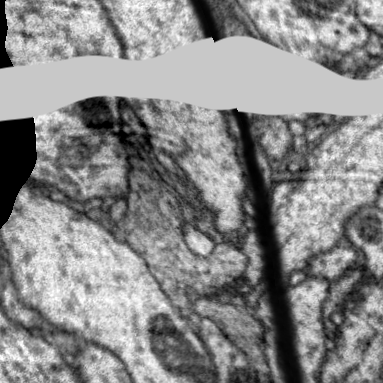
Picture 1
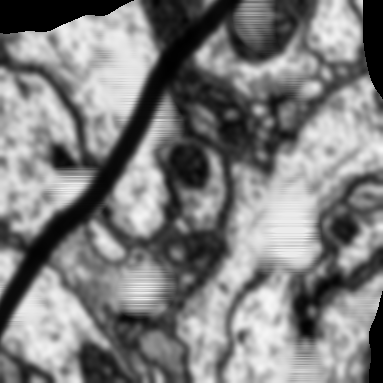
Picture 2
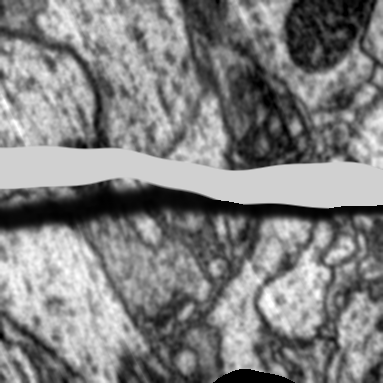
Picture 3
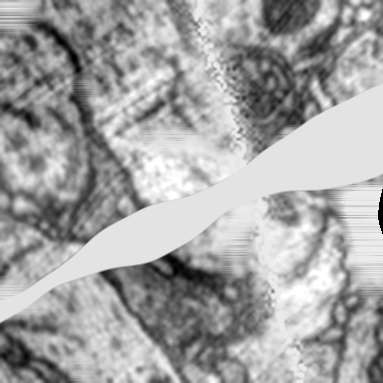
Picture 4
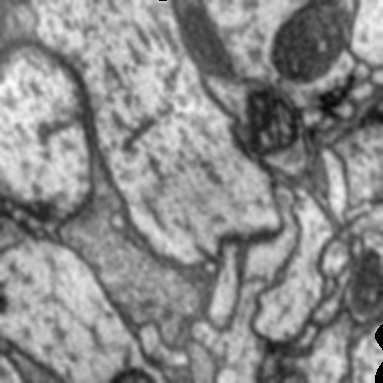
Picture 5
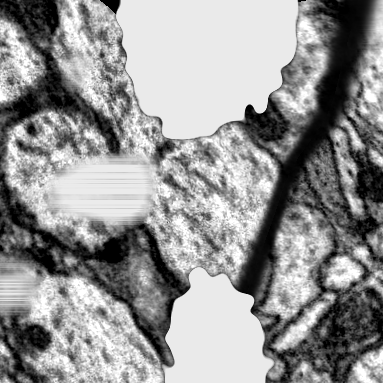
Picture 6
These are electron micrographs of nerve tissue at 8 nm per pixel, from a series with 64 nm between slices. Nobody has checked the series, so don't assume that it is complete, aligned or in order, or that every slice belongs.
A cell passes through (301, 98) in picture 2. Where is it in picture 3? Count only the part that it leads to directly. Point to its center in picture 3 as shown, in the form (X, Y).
(367, 94)

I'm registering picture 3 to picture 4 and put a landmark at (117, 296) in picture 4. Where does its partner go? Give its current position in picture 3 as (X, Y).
(102, 270)

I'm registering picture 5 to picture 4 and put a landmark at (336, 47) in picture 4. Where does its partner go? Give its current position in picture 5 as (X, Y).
(350, 108)

